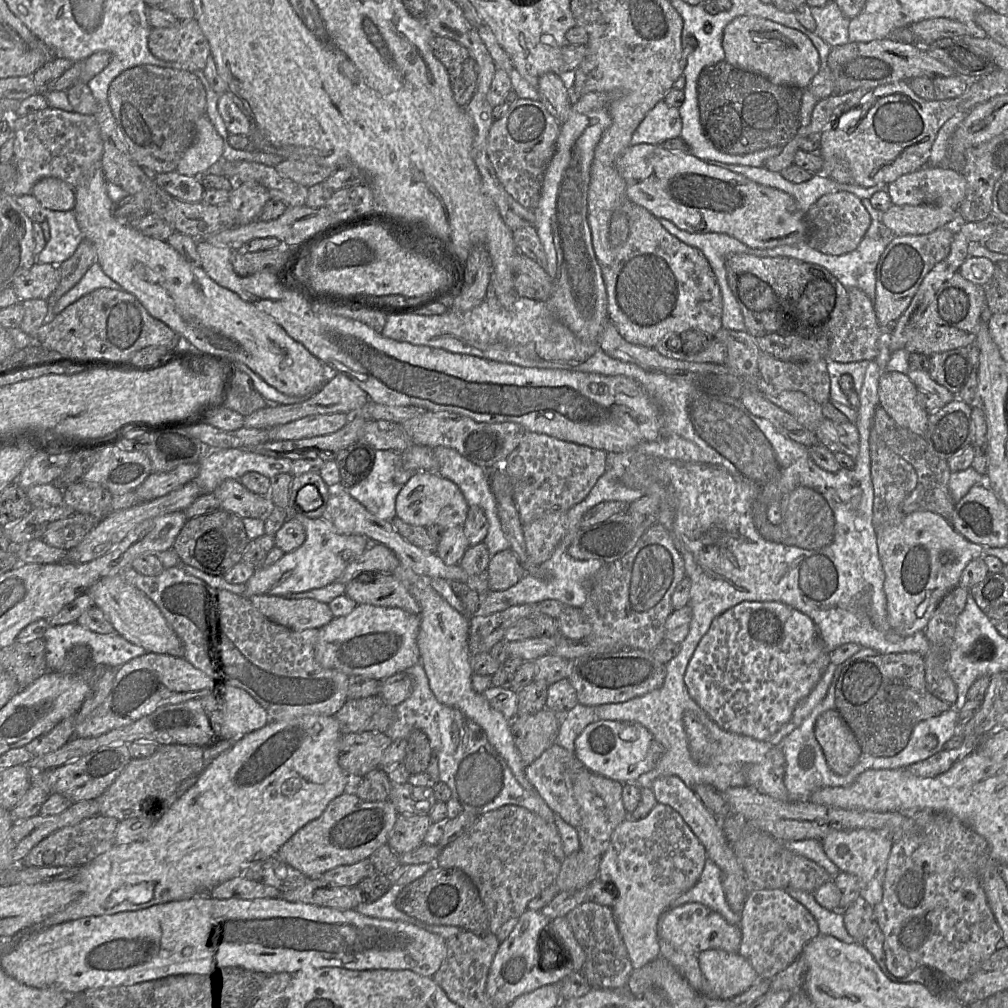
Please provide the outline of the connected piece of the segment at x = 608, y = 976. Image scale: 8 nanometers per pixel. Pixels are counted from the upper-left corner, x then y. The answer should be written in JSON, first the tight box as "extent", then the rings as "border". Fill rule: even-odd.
{"extent":[566,901,634,990],"border":[[[585,901],[572,909],[566,918],[575,939],[585,952],[586,959],[579,972],[591,987],[608,990],[626,989],[634,969],[614,920],[611,907]]]}

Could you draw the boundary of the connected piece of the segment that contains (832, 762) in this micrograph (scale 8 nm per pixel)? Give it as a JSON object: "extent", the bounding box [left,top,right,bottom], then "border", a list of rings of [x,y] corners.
{"extent":[814,709,862,775],"border":[[[836,709],[819,715],[814,735],[823,750],[827,765],[837,775],[846,775],[862,753],[854,733]]]}

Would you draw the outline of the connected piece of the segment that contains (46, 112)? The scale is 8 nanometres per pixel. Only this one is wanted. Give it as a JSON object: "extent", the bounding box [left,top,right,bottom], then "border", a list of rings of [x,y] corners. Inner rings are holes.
{"extent":[2,106,103,196],"border":[[[50,106],[22,116],[13,123],[14,138],[12,161],[16,176],[2,183],[2,191],[21,196],[32,193],[34,185],[46,177],[58,178],[73,188],[79,178],[101,166],[103,142],[94,115],[67,112]]]}

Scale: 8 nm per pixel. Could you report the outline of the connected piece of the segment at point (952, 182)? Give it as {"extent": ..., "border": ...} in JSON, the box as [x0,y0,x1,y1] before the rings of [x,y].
{"extent":[886,165,966,210],"border":[[[926,165],[914,172],[898,177],[887,185],[886,191],[893,205],[929,204],[958,210],[965,196],[966,179],[962,172],[950,167]]]}

